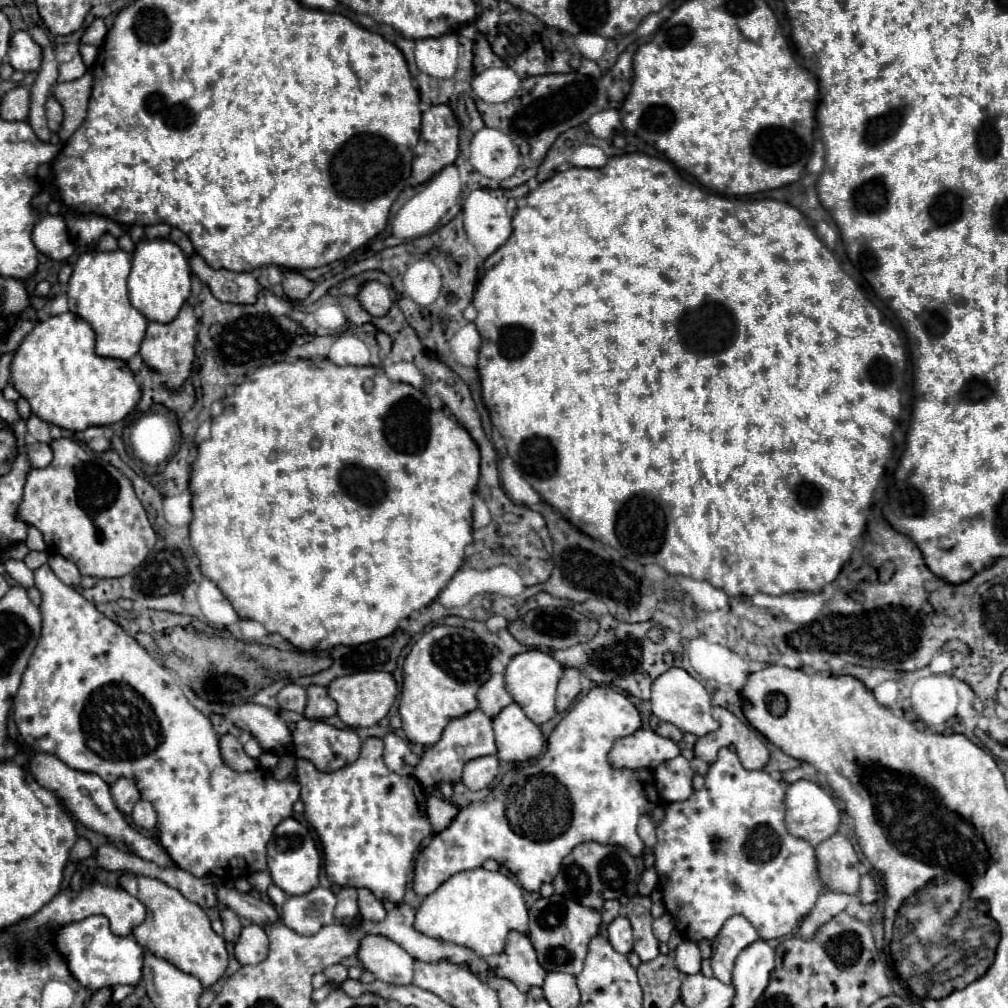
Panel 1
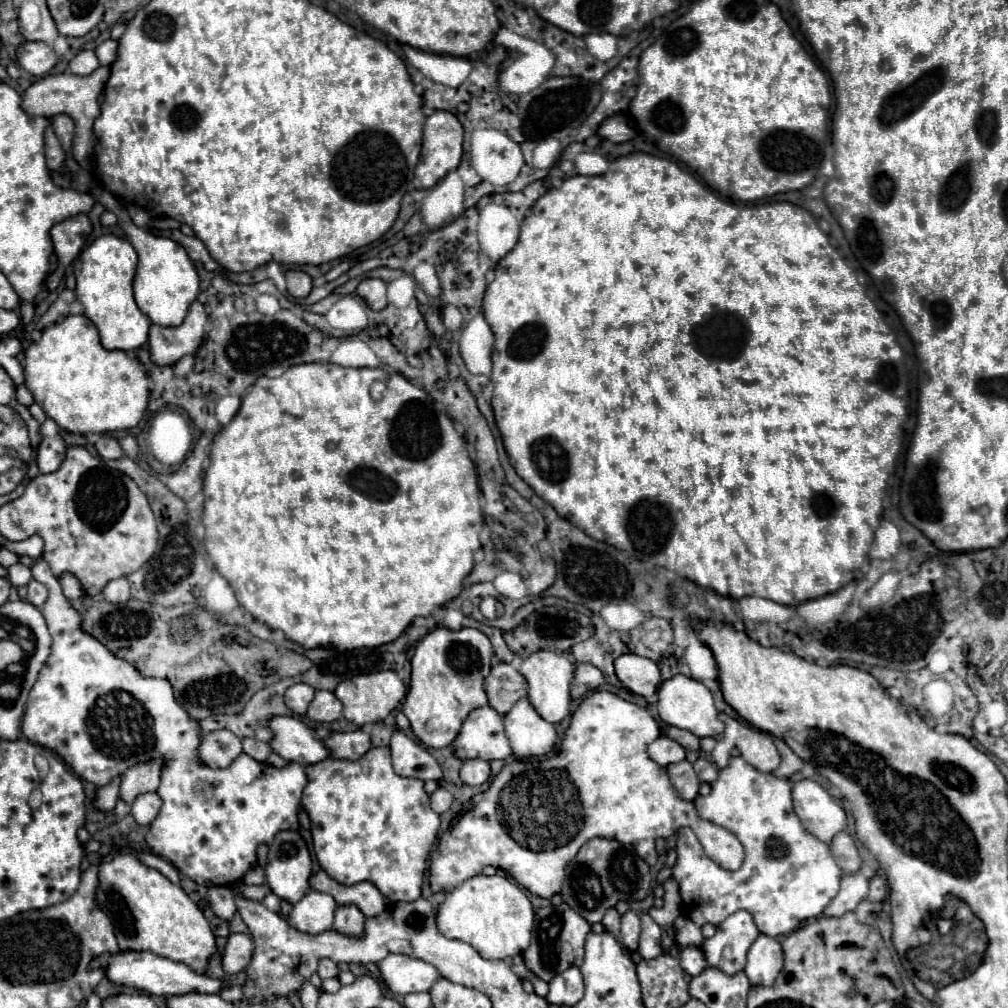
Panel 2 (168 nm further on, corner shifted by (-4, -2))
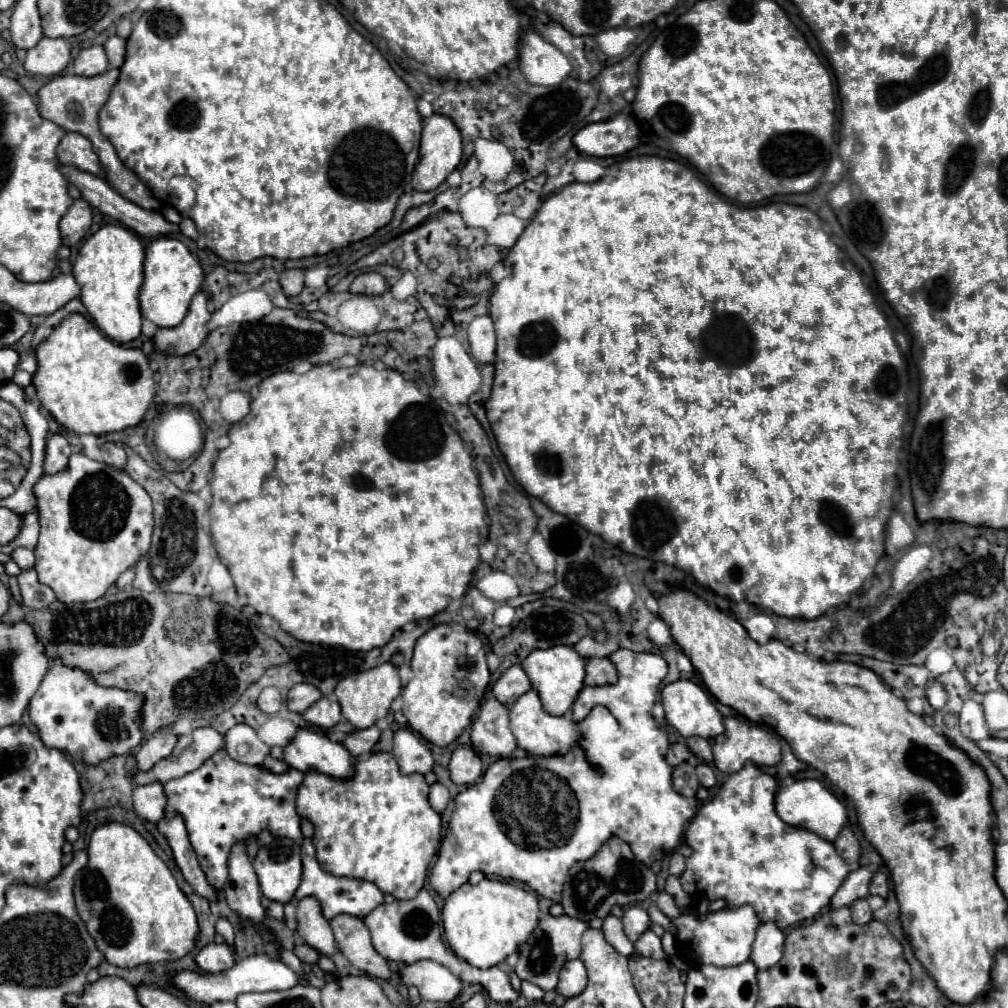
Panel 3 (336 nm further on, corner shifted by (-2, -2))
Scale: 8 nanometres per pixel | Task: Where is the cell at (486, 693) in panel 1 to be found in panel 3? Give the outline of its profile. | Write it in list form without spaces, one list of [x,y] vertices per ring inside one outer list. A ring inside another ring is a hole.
[[[513,665],[493,683],[491,695],[505,707],[511,707],[529,689],[531,689],[531,681],[527,673],[521,669],[521,665]]]

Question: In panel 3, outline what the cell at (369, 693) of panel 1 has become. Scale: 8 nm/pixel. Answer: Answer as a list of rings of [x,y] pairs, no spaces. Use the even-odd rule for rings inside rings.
[[[383,663],[375,669],[369,669],[369,671],[361,671],[361,673],[355,673],[355,675],[349,675],[345,677],[337,689],[335,689],[335,695],[341,703],[341,713],[343,717],[355,727],[355,729],[365,729],[365,727],[371,727],[377,719],[385,717],[393,699],[399,697],[403,691],[401,687],[401,681],[399,681],[399,673],[397,673],[397,667],[393,667],[391,663]]]

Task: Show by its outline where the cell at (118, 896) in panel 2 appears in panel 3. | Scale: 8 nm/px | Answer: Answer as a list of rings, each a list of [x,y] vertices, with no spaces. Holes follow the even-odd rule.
[[[123,823],[97,827],[87,853],[89,863],[75,879],[77,913],[109,963],[133,969],[143,963],[177,961],[195,949],[199,923],[193,905],[137,831]]]

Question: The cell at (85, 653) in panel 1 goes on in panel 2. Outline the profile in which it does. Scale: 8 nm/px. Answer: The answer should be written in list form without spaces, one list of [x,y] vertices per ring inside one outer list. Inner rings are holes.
[[[43,559],[33,561],[31,573],[49,589],[49,599],[41,607],[41,613],[53,637],[53,647],[37,683],[29,693],[23,717],[23,735],[31,743],[39,743],[61,755],[61,759],[81,779],[91,781],[97,787],[107,785],[113,777],[137,763],[149,759],[168,759],[162,767],[161,783],[157,789],[159,797],[163,799],[163,807],[145,837],[147,845],[155,855],[171,861],[179,873],[199,885],[233,885],[241,881],[247,869],[257,861],[255,851],[259,843],[269,845],[273,837],[285,829],[299,831],[297,815],[301,809],[301,793],[307,785],[303,767],[299,763],[287,763],[285,767],[277,769],[269,764],[257,763],[251,757],[241,759],[241,767],[235,767],[235,771],[211,769],[199,763],[199,725],[179,707],[169,681],[141,677],[131,663],[115,657],[105,645],[83,633],[79,611],[75,611],[65,599],[59,579],[51,573]]]

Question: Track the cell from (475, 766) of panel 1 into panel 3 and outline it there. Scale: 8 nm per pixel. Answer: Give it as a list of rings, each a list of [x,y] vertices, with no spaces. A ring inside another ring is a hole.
[[[457,747],[451,755],[451,761],[449,761],[449,773],[451,773],[451,781],[457,785],[477,783],[483,775],[479,755],[473,749]]]

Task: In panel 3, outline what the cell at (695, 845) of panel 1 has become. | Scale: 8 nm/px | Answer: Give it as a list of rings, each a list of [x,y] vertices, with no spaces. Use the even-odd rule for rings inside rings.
[[[745,763],[741,771],[729,775],[727,781],[717,789],[715,797],[709,803],[701,805],[699,813],[691,819],[685,831],[685,843],[691,847],[693,853],[689,859],[685,859],[685,871],[679,879],[685,891],[689,889],[703,893],[709,901],[725,899],[727,909],[751,905],[755,907],[761,923],[773,921],[777,927],[785,929],[789,925],[813,919],[821,909],[825,909],[839,885],[843,883],[845,875],[849,873],[849,865],[837,855],[833,843],[817,837],[807,829],[791,827],[777,815],[777,789],[779,781],[763,773],[755,763]]]

